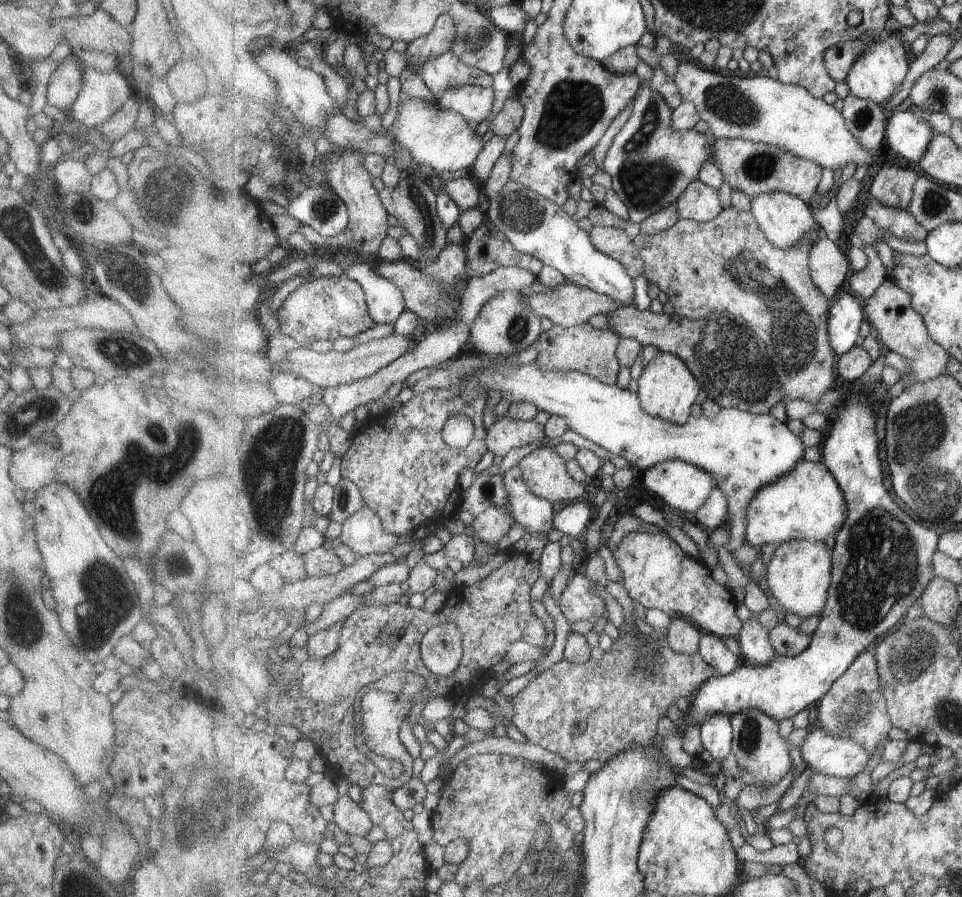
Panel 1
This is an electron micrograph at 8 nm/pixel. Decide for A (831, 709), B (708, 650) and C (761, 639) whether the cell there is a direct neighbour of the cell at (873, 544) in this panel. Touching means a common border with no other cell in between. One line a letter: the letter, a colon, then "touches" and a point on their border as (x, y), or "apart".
A: touches (842, 674)
B: touches (730, 672)
C: touches (767, 664)

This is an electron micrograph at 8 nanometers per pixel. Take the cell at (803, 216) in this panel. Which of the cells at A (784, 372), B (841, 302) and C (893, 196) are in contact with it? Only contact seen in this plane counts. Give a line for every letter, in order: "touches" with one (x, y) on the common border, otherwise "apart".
A: touches (774, 242)
B: apart
C: apart

